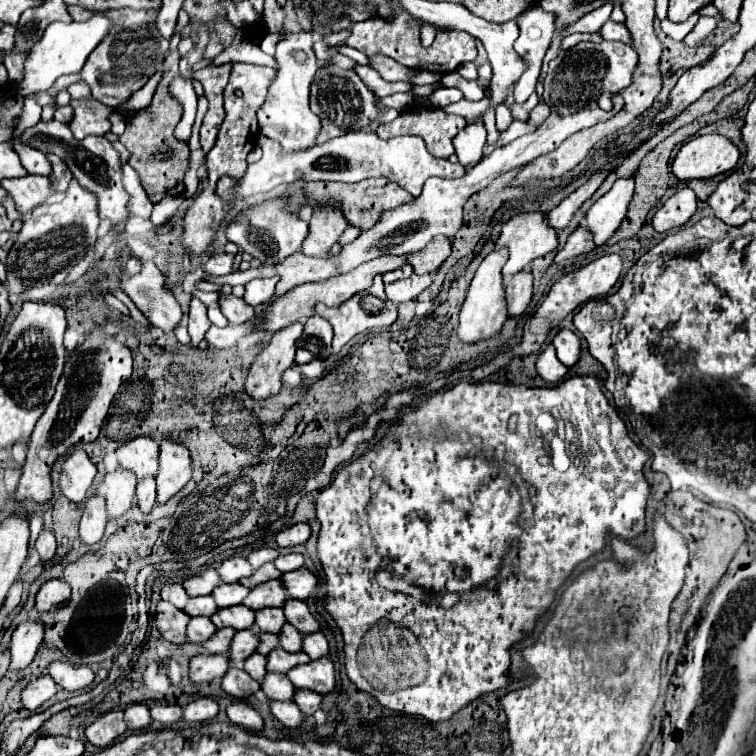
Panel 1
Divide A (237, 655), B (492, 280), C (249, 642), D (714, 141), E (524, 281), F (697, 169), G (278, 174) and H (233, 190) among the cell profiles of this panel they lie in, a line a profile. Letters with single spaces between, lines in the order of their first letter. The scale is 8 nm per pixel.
A C
B
D F
E
G H

